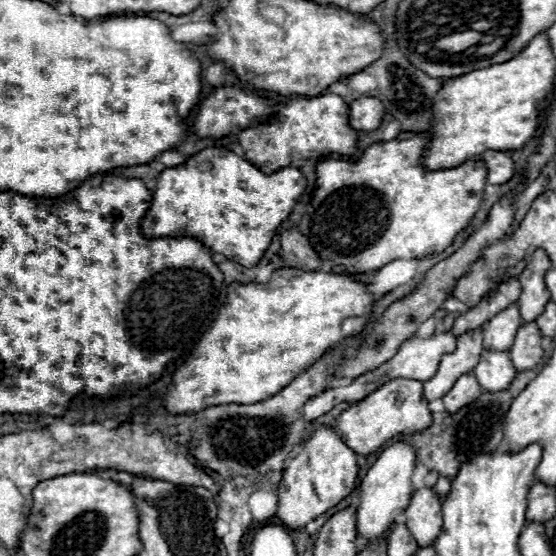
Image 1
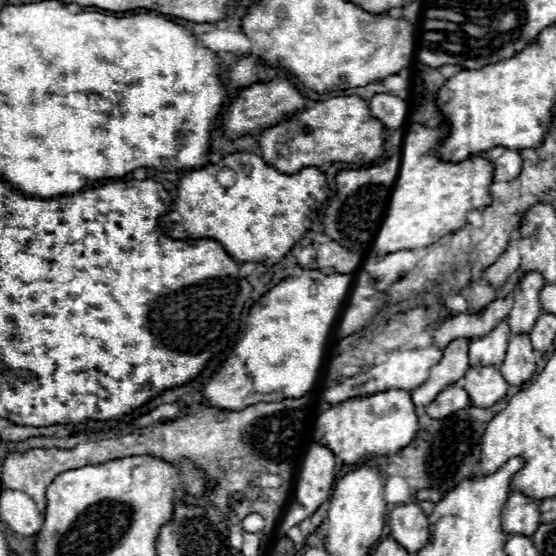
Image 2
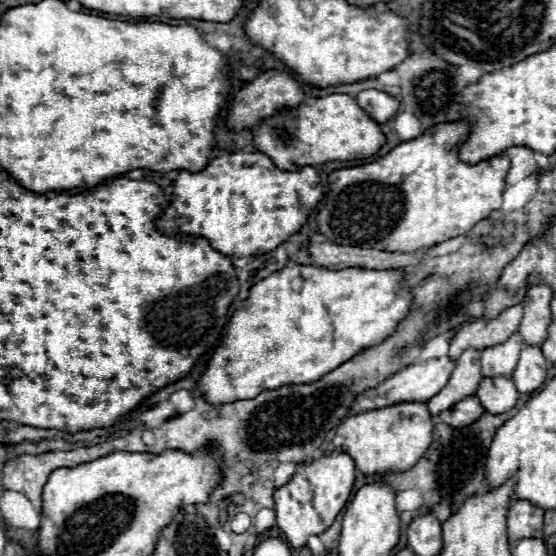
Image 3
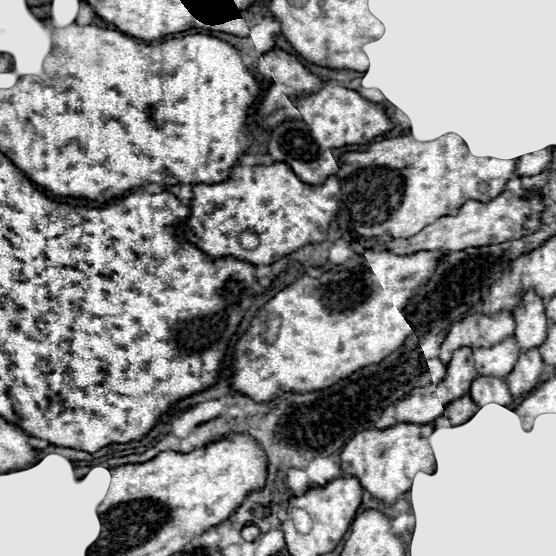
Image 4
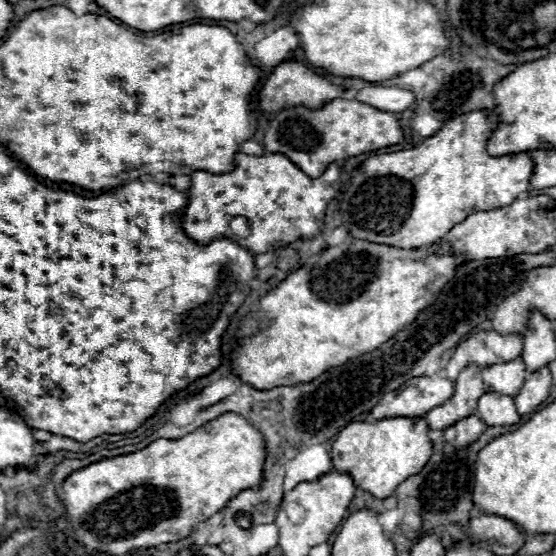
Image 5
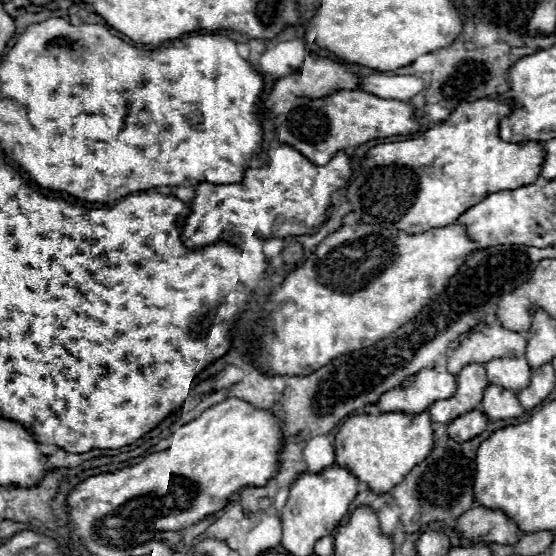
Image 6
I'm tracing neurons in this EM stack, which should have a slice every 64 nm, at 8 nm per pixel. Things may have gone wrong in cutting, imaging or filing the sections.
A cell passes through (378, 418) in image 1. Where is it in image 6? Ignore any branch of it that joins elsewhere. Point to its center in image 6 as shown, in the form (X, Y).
(380, 451)

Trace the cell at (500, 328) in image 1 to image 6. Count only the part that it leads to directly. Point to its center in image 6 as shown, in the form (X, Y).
(513, 375)

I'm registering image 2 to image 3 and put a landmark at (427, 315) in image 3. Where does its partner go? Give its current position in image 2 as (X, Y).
(412, 312)

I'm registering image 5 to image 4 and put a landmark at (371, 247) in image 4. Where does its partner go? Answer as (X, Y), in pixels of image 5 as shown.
(378, 258)

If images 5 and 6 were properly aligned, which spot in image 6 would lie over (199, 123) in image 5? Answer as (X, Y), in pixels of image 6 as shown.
(196, 134)

